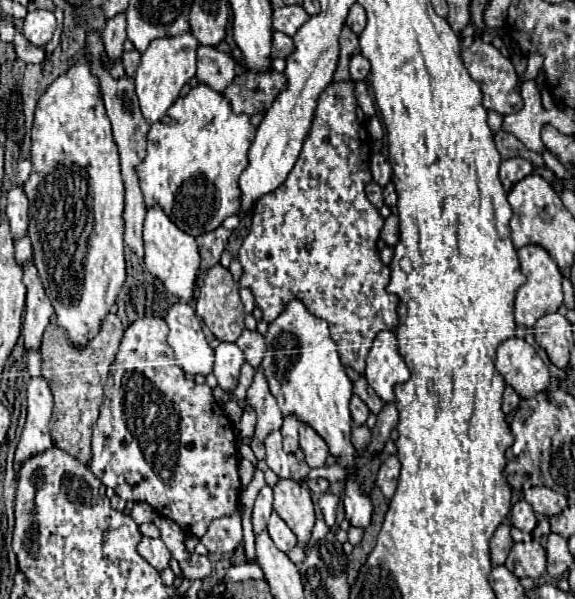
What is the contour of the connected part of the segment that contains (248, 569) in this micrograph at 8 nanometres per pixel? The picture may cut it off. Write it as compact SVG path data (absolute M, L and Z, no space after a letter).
M243 563L229 567L227 573L219 579L219 583L229 583L229 581L247 581L247 579L263 579L263 571L257 563Z

